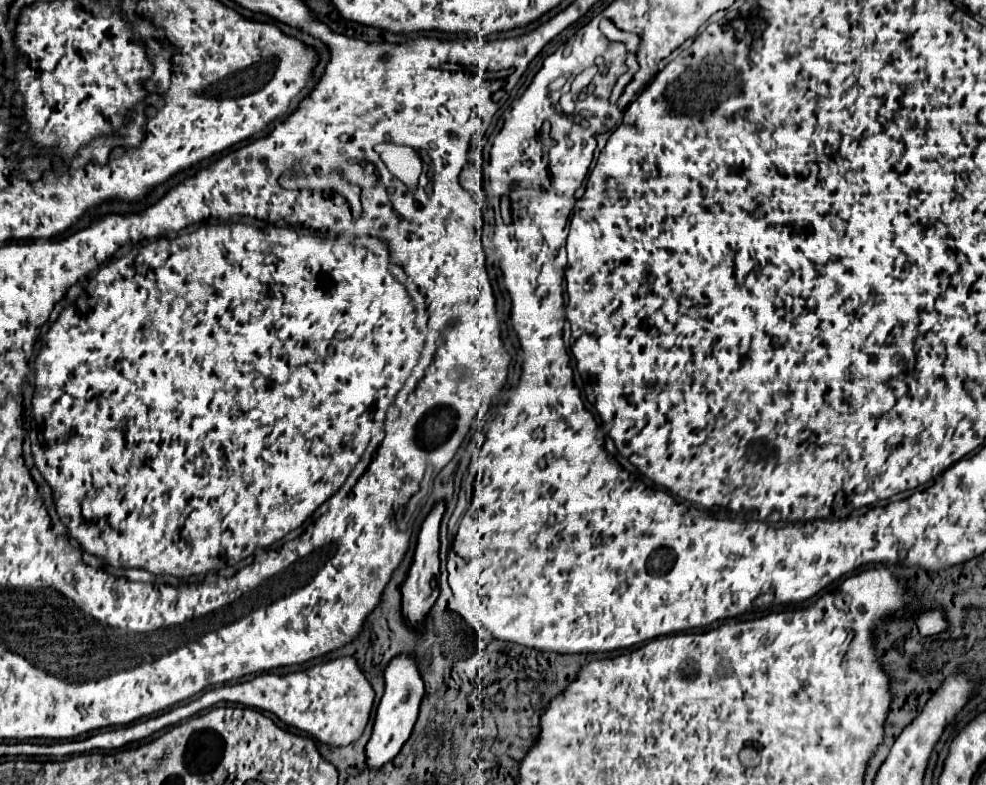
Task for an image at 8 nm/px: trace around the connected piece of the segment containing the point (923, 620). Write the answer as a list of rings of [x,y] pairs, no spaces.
[[[929,611],[917,617],[917,625],[919,625],[919,633],[921,635],[933,635],[945,629],[945,619],[941,619],[941,611]]]

